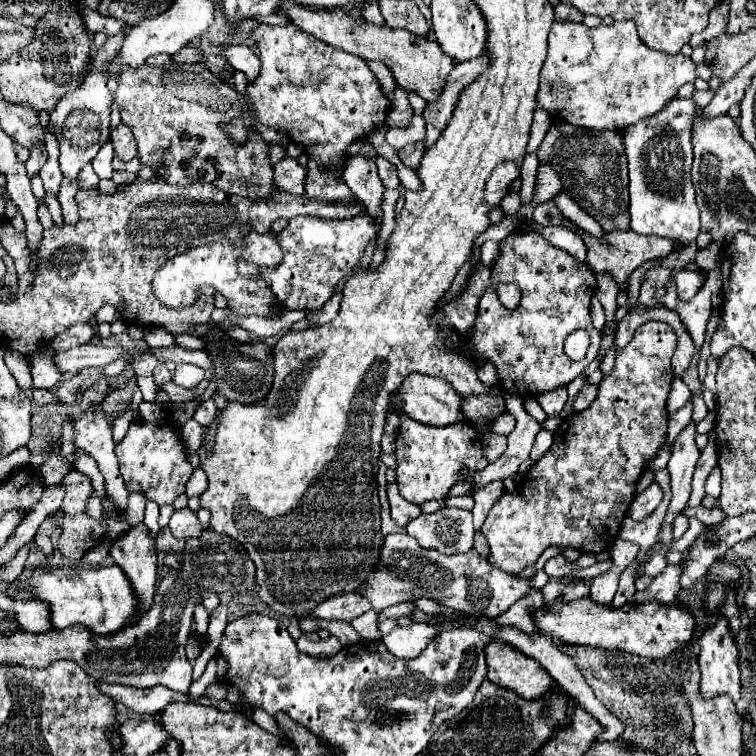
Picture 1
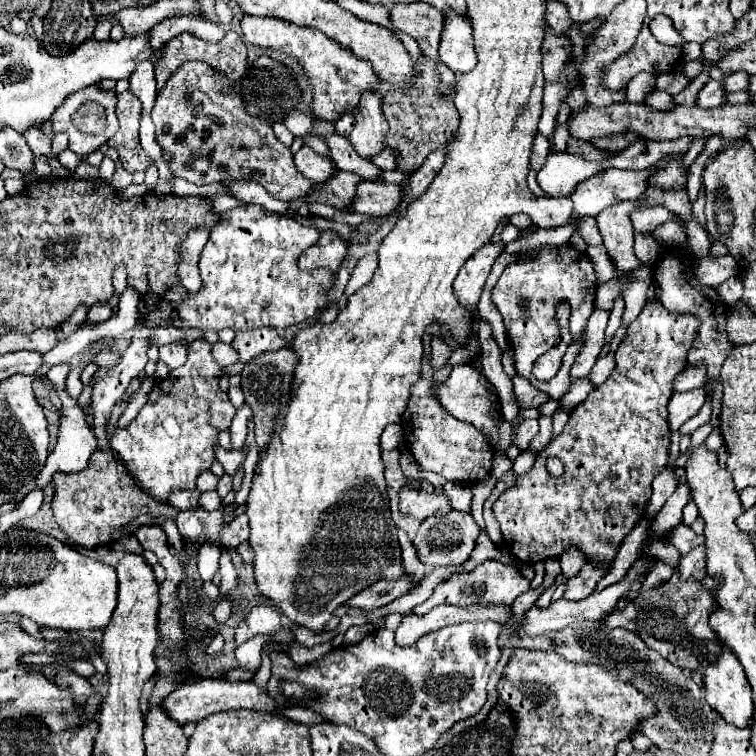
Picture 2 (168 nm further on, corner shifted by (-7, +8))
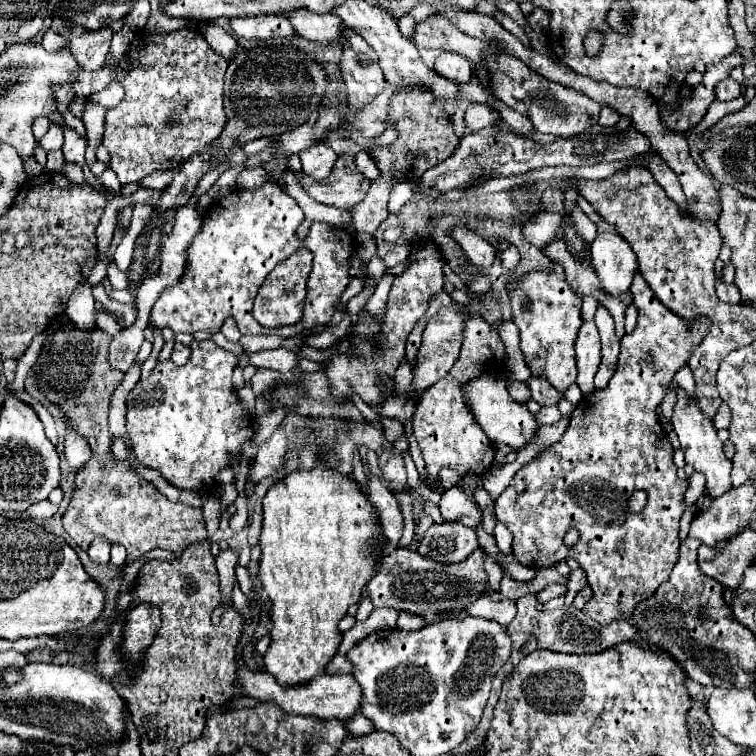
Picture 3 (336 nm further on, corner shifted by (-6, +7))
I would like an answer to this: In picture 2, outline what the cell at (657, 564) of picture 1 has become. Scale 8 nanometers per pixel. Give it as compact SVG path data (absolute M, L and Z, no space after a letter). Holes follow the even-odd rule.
M679 524L677 528L671 530L671 536L669 536L669 542L673 546L679 548L679 552L685 556L689 550L693 550L695 546L703 544L705 542L705 536L703 534L695 534L691 528L687 528L685 524Z

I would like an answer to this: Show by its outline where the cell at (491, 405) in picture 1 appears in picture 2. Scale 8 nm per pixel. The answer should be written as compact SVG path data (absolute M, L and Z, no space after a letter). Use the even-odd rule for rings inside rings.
M515 376L513 378L513 388L517 394L517 402L521 404L521 408L539 408L541 404L545 404L549 400L549 394L533 388L525 378Z

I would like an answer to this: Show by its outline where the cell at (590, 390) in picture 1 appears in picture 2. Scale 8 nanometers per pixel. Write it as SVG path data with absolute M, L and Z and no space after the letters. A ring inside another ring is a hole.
M613 352L607 354L605 358L599 358L599 360L595 362L593 370L589 372L593 386L601 386L601 384L609 378L609 374L611 374L613 370L615 370L615 354L613 354Z

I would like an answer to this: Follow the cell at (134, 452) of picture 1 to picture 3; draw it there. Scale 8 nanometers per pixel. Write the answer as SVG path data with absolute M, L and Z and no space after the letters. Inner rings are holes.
M212 339L192 341L190 349L192 355L186 365L178 367L168 359L164 363L158 363L146 381L136 383L126 399L126 429L132 441L132 451L140 465L158 469L162 477L166 477L166 481L178 489L210 491L214 487L214 475L220 469L228 467L228 455L238 453L242 443L252 437L252 421L244 415L232 385L232 373L236 367L234 353L224 351ZM140 397L160 397L160 401L152 403Z

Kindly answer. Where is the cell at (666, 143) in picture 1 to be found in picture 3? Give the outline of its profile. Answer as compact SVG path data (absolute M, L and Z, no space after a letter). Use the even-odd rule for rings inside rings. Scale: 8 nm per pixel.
M728 77L716 85L714 95L716 95L716 101L732 101L740 97L740 85Z

